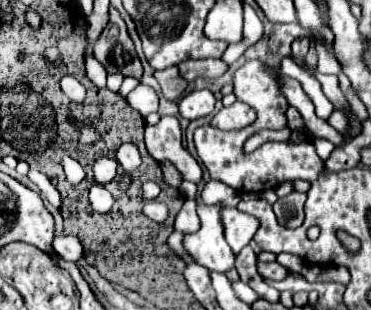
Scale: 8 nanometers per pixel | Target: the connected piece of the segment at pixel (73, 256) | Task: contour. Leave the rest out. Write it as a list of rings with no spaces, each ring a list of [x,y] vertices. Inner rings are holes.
[[[57,236],[53,240],[53,250],[59,258],[69,262],[77,262],[83,256],[83,246],[77,236]]]

